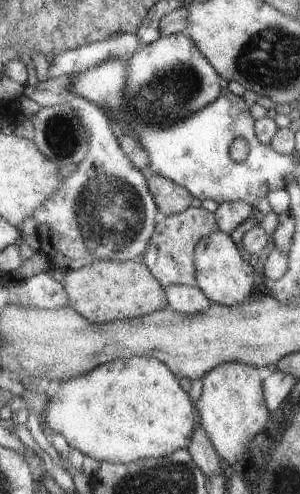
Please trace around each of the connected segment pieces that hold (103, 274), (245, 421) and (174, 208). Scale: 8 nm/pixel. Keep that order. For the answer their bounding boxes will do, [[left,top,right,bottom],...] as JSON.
[[61,260,167,322],[193,363,270,469],[146,175,192,216]]

